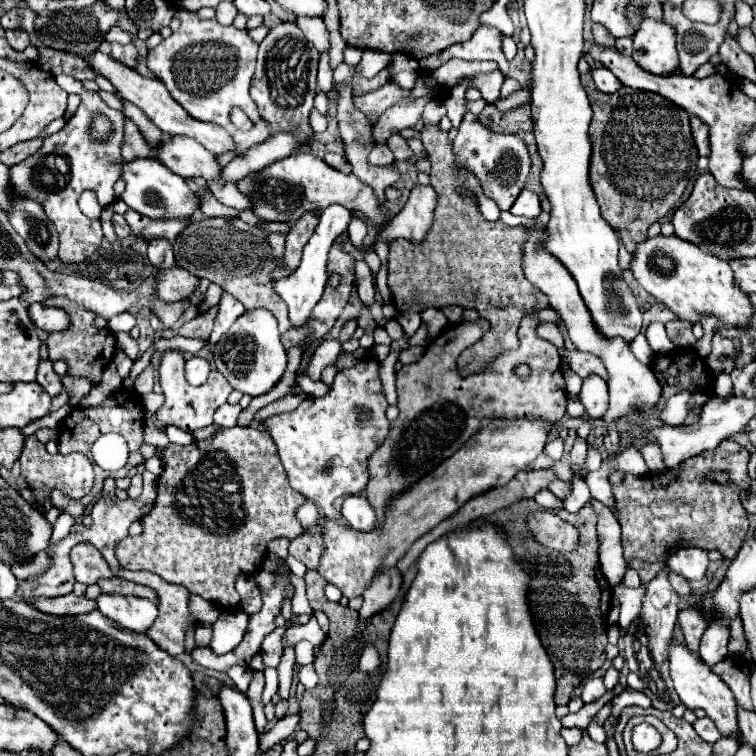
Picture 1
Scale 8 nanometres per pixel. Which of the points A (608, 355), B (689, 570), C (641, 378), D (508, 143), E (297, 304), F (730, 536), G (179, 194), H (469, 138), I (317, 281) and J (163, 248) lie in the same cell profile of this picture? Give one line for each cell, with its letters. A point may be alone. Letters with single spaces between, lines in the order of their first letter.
A C
B
D H
E I
F
G
J

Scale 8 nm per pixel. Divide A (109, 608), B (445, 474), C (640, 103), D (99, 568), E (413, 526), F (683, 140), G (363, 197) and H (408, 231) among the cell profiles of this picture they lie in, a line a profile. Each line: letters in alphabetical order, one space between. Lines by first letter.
A
B E
C F
D
G
H

